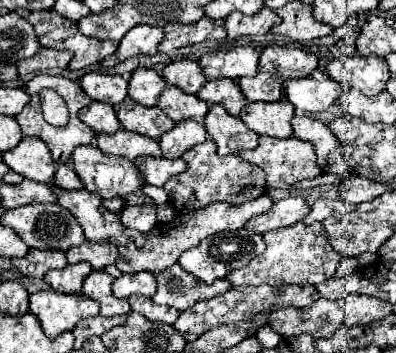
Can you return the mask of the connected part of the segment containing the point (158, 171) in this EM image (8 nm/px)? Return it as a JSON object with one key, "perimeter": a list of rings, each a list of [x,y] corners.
{"perimeter":[[[137,158],[135,160],[137,170],[143,174],[147,184],[153,186],[163,186],[171,176],[181,174],[187,164],[177,158],[177,160],[165,160],[165,158]]]}

